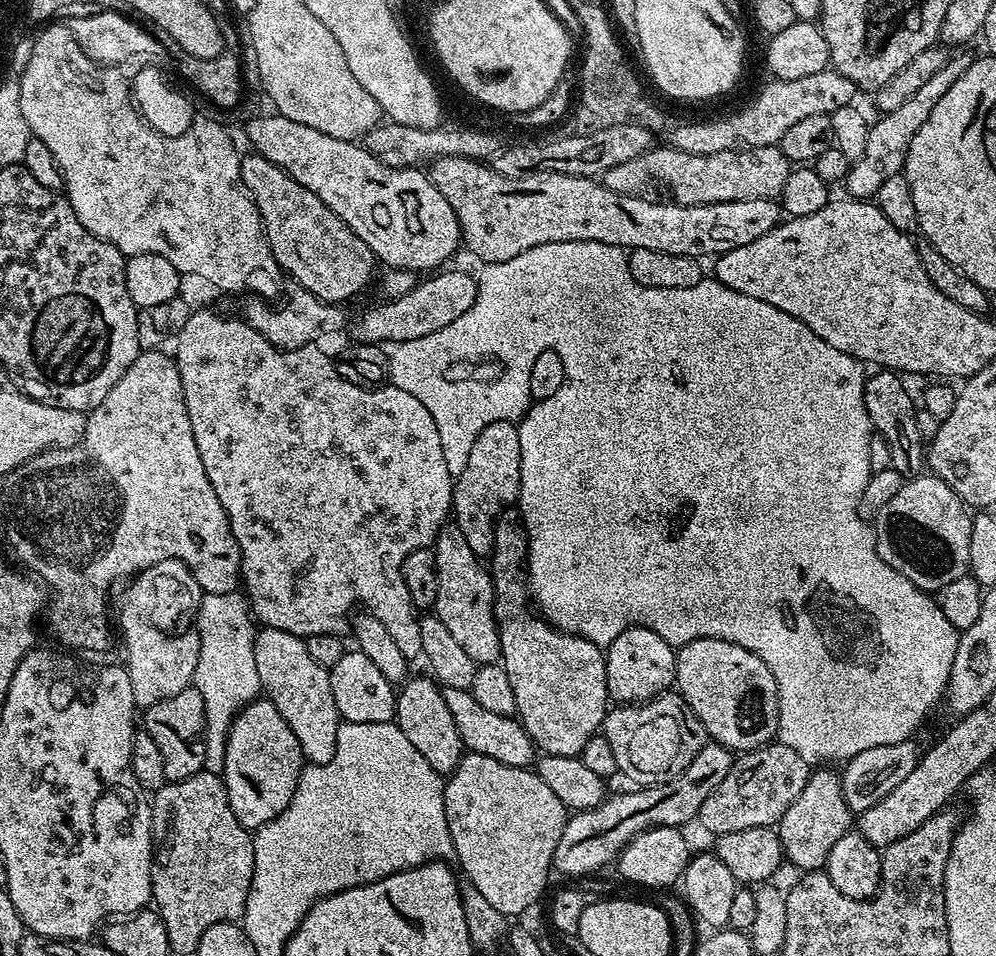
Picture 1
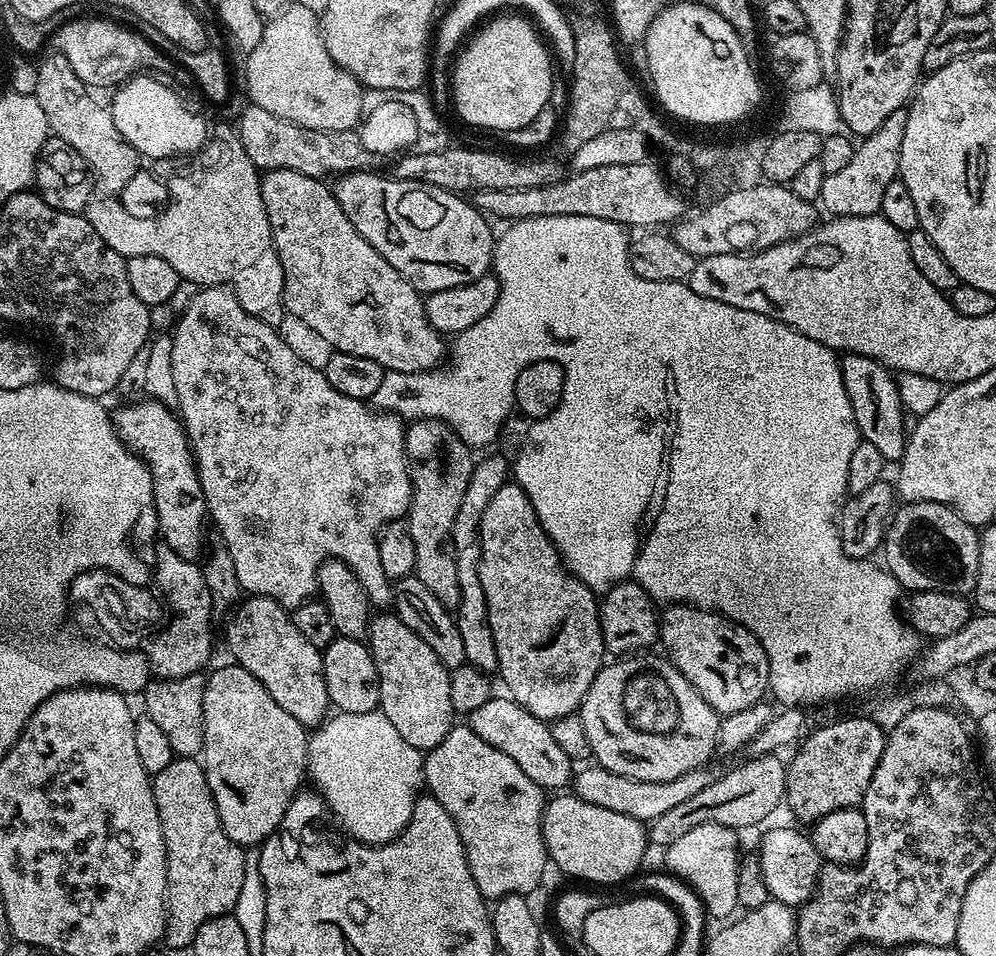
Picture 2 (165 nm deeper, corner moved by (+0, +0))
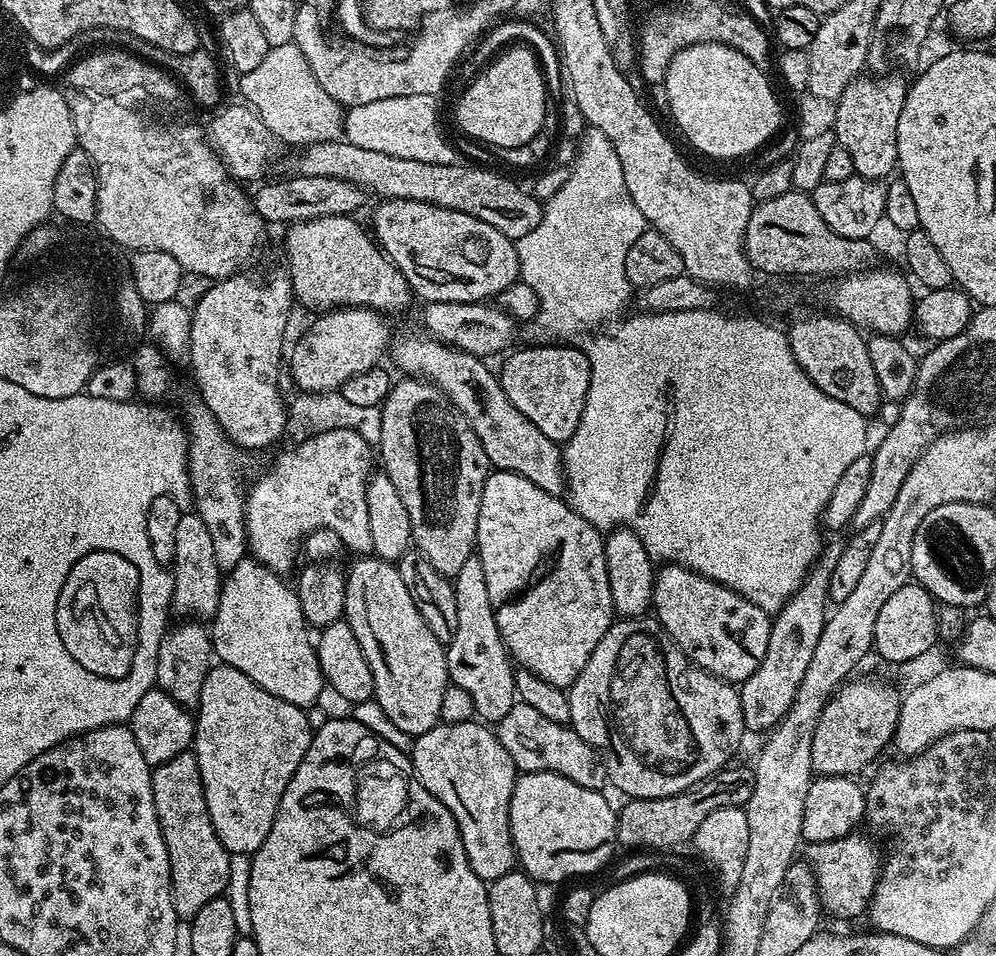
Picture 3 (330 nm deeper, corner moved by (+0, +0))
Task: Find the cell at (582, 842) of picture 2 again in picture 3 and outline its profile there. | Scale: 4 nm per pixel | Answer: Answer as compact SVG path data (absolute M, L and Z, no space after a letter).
M553 772L517 775L514 794L510 798L510 834L519 867L541 885L560 884L567 876L584 876L587 872L598 871L611 858L616 844L618 812L608 805L604 794L595 788L578 786L570 782L570 778L562 778L562 774Z

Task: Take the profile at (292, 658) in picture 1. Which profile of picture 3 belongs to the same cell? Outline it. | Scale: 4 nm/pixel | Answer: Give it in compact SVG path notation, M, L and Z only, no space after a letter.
M251 558L240 560L223 577L218 610L210 620L215 659L234 666L234 670L242 670L242 674L274 694L274 698L303 709L326 688L314 640L307 631L296 589L287 579Z

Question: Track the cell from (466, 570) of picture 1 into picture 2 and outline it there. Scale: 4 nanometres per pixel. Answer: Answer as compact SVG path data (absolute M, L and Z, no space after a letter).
M413 420L407 425L406 435L408 470L412 473L412 505L408 507L406 523L410 538L414 538L414 574L444 608L454 610L460 601L460 591L452 531L454 518L458 518L458 506L462 506L466 486L470 486L474 452L460 441L455 427L444 420Z

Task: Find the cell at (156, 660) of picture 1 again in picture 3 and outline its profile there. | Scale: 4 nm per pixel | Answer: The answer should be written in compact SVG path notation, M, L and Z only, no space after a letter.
M188 510L185 516L176 520L172 528L172 564L170 563L174 594L171 611L180 618L195 618L204 622L215 616L220 601L222 569L214 558L214 546L202 518L195 511Z

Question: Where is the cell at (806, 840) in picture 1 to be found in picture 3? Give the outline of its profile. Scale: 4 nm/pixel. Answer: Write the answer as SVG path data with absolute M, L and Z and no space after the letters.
M849 679L832 693L832 699L822 710L816 720L814 738L810 746L813 773L820 776L850 776L855 777L884 747L893 743L896 735L896 723L900 717L902 692L884 680Z

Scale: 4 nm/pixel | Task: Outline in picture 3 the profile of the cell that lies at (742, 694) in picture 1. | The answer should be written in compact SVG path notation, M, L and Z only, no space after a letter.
M664 564L657 571L651 611L687 660L720 680L742 682L750 678L768 649L772 629L769 612L680 564Z

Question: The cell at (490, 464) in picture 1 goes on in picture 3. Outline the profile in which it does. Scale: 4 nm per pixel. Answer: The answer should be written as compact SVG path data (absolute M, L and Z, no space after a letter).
M473 554L466 558L466 566L458 570L452 586L454 590L454 602L458 602L458 630L454 630L454 638L446 646L448 653L448 678L451 683L462 686L466 694L470 694L474 702L476 716L484 722L498 722L506 718L513 704L517 703L516 674L513 661L508 655L508 649L504 646L504 640L494 618L494 610L490 606L490 590L486 590L486 573L482 570L482 562L479 556Z

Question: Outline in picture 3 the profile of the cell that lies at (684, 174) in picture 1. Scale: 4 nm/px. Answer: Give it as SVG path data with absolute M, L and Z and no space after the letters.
M343 138L307 145L296 160L295 171L314 178L342 178L370 191L376 198L385 200L413 200L442 206L446 210L458 210L474 218L482 218L513 242L526 238L534 226L544 217L541 201L531 191L519 188L508 176L492 168L479 168L476 164L435 164L414 162L414 158L394 158L394 154L382 154L379 150L366 150L354 146Z

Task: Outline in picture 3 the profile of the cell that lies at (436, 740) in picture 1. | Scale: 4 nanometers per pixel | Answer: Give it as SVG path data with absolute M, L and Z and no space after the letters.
M374 554L353 560L352 569L347 569L344 577L344 619L354 630L362 654L366 654L370 674L374 674L374 699L398 730L413 738L426 734L441 723L442 694L446 694L450 683L445 645L434 638L426 618L418 614L418 606L414 606L395 563L379 560Z

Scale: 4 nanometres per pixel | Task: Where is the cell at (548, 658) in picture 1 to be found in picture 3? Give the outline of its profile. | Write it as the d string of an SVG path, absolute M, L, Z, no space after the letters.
M492 470L489 471L482 490L482 502L478 510L475 555L479 556L482 570L486 573L486 590L490 590L490 606L494 610L496 625L504 640L504 646L508 649L509 657L519 667L530 670L538 678L565 690L571 688L573 682L578 678L578 674L582 674L586 662L590 662L590 654L594 650L594 646L598 646L598 642L602 642L602 634L606 634L606 630L614 622L610 574L606 574L606 554L601 529L586 522L586 518L578 515L571 504L565 502L561 497L546 494L546 490L538 490L538 486L534 486L534 482L526 482L526 478L513 472Z

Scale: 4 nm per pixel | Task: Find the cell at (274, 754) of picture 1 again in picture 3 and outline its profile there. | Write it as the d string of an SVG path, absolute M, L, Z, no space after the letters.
M217 663L209 668L206 682L202 682L199 705L194 712L196 722L194 751L202 774L202 786L206 794L206 806L210 814L210 822L214 826L222 846L231 855L241 858L251 857L252 853L257 852L262 846L262 842L266 842L266 834L270 834L270 826L274 826L274 818L278 814L278 802L282 802L282 794L286 794L286 786L290 786L290 778L294 778L294 770L298 770L298 762L302 762L302 758L306 758L306 750L312 741L314 724L308 721L308 714L303 708L294 706L290 702L282 702L282 698L274 698L274 694L262 690L262 686L258 686L246 674L242 674L242 670L234 670L234 666Z

